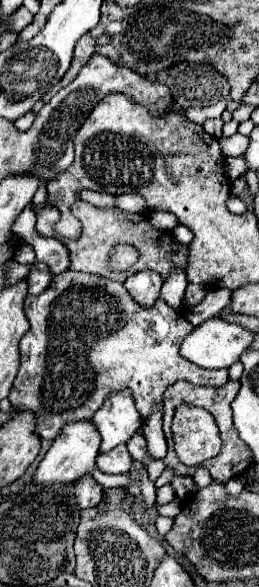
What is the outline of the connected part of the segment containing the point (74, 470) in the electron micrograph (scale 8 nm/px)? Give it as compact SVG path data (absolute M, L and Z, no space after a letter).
M79 420L79 422L69 422L63 426L63 430L59 432L59 438L53 440L51 448L47 450L45 458L41 460L37 474L35 474L35 482L45 482L45 484L55 484L55 482L75 482L85 474L91 474L103 488L117 488L117 486L127 486L129 478L127 476L109 476L103 474L97 464L97 450L101 444L101 436L95 428L95 424L91 420Z

